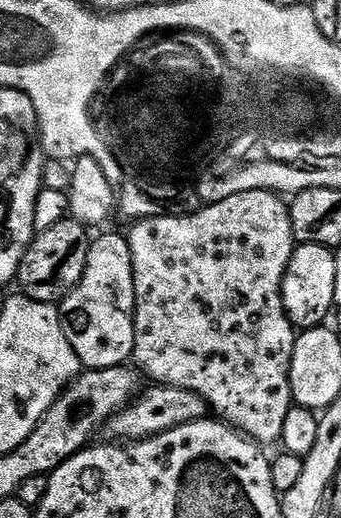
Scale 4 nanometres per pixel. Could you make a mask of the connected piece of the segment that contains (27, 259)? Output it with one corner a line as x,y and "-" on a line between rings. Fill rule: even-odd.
66,219
55,223
47,231
37,233
23,255
17,268
16,284
21,284
20,292
36,301
60,302
60,297
72,294
73,288
80,285
87,267
87,257
91,242
90,230
79,221

